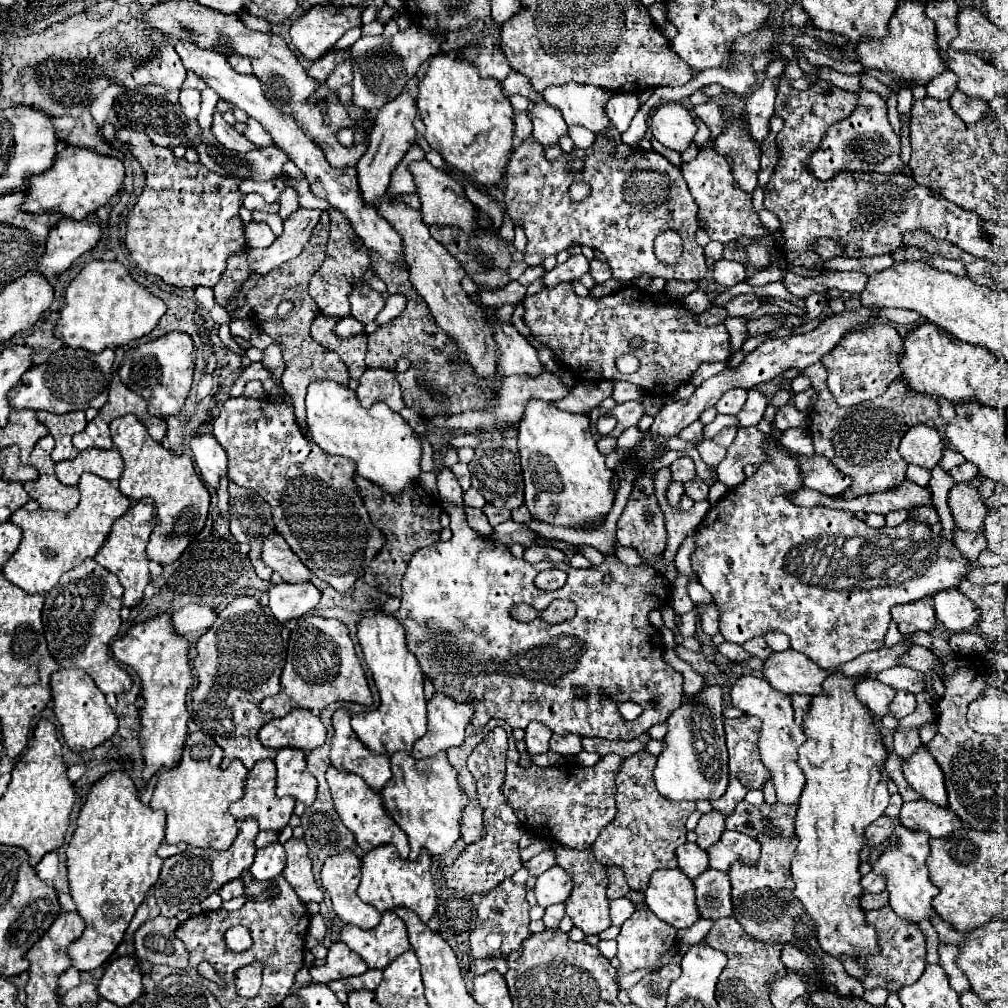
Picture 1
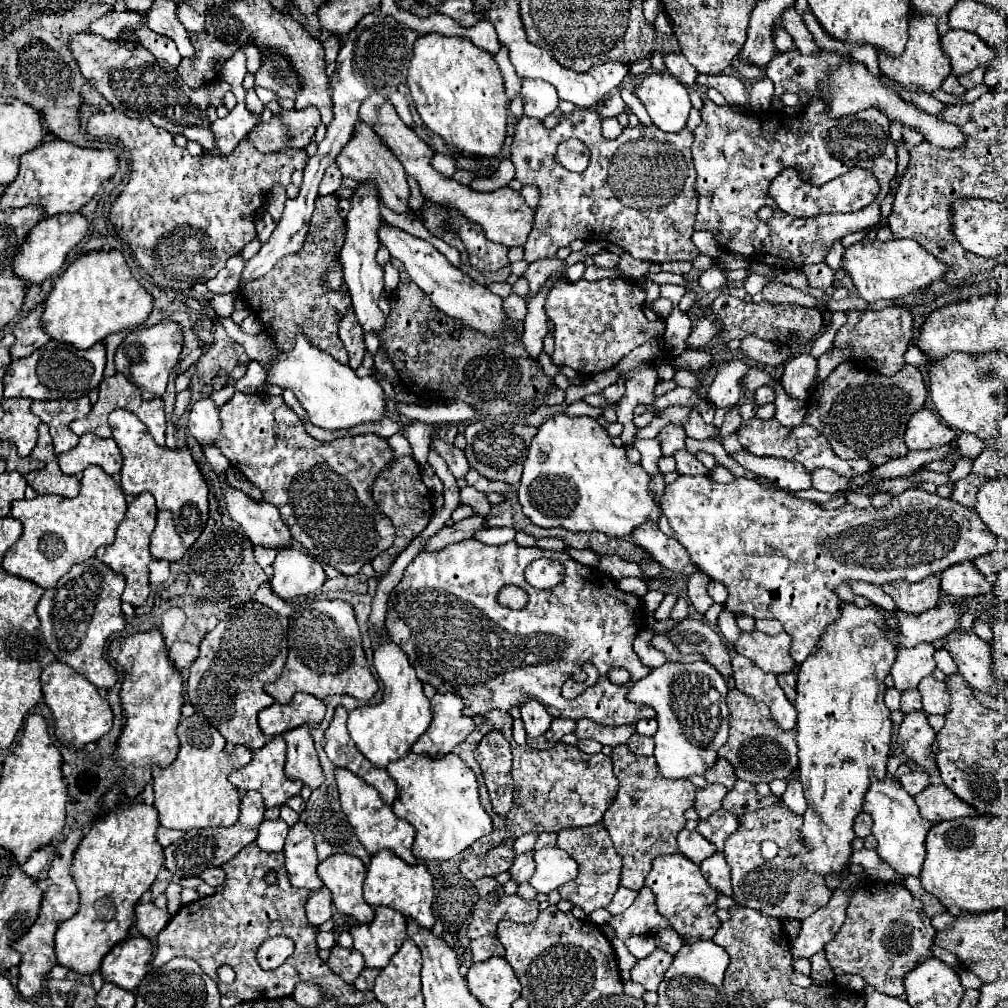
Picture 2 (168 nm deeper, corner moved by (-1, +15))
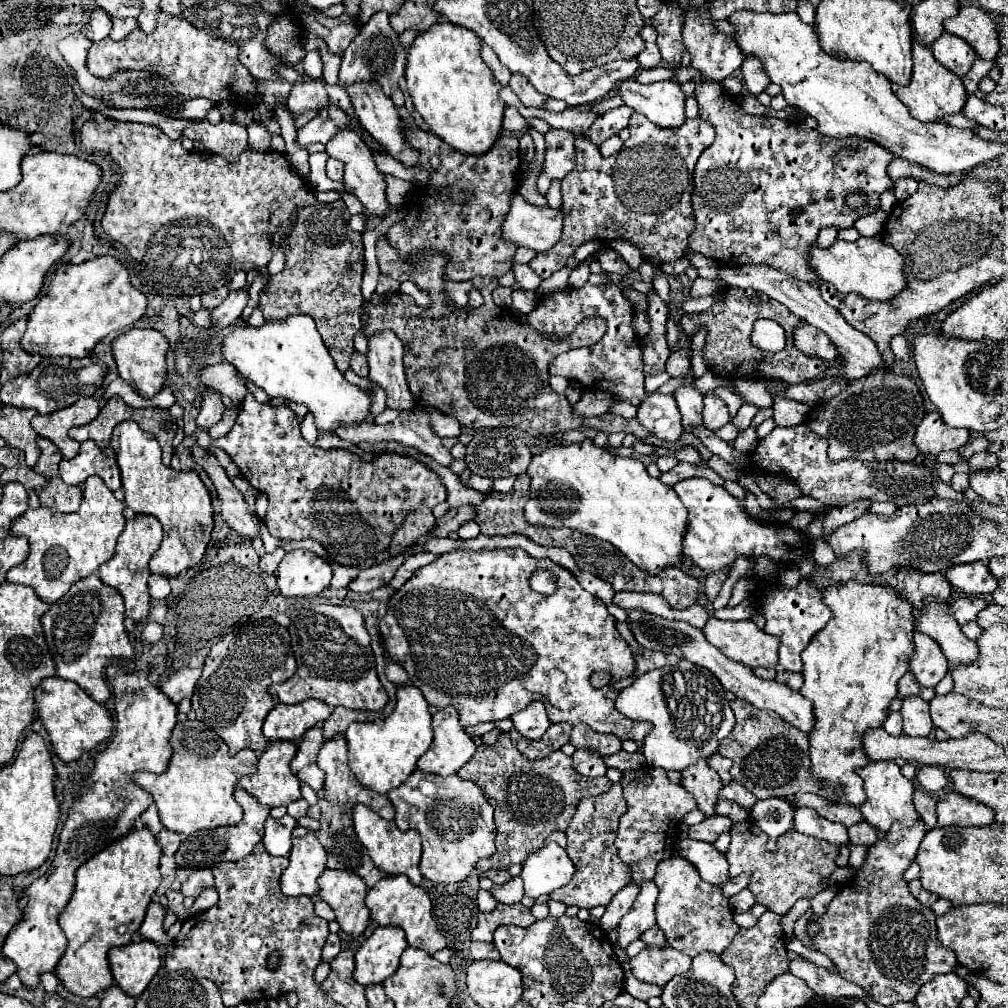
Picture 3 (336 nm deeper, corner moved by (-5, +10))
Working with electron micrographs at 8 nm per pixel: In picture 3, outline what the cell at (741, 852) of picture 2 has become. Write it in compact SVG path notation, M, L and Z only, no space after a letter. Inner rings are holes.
M740 821L730 829L732 843L726 851L726 859L730 863L730 877L736 877L744 871L752 873L750 891L756 895L758 903L766 905L770 911L778 915L786 915L788 909L800 899L812 899L820 889L828 885L822 883L836 869L838 849L826 845L826 841L818 841L816 837L800 835L798 831L790 831L776 841L776 851L768 851L768 837L762 833L752 821Z

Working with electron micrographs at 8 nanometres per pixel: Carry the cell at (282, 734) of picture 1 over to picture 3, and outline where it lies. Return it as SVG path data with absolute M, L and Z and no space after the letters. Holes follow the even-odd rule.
M306 699L296 705L280 703L266 717L262 731L270 741L298 743L308 729L322 725L330 713L332 709L318 699Z

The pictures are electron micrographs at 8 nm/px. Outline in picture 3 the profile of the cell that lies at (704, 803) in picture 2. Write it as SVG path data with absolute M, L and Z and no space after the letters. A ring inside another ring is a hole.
M698 759L694 765L682 771L680 785L694 795L698 809L702 809L706 817L714 815L714 805L718 799L718 791L722 789L722 781L704 759Z

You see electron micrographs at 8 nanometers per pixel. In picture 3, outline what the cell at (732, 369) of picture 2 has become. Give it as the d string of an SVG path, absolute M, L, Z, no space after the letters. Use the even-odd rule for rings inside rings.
M708 391L704 395L704 409L702 409L702 423L704 423L704 427L710 429L710 431L718 431L728 421L730 421L730 415L728 415L726 403L718 395Z

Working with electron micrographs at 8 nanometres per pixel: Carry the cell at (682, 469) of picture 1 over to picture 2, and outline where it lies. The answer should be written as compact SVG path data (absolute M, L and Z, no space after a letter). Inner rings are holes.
M676 424L662 428L658 438L662 440L662 456L674 456L676 452L686 450L686 432Z

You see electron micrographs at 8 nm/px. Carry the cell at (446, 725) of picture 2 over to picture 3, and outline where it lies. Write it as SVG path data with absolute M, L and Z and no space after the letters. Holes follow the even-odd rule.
M446 707L432 717L434 741L430 749L418 759L418 769L434 775L454 775L462 765L466 765L474 753L476 743L464 733L464 727L458 721L458 711Z

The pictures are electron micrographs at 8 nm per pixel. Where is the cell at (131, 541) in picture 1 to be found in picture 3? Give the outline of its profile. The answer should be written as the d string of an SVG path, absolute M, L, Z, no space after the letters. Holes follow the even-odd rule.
M134 515L128 523L126 529L122 531L122 535L118 537L116 543L116 553L110 561L106 561L104 565L100 565L98 569L98 577L104 585L114 587L126 605L126 617L136 621L136 623L144 623L148 619L148 609L150 609L150 595L148 595L148 561L154 555L154 551L160 547L162 543L162 525L158 519L150 517L150 515Z

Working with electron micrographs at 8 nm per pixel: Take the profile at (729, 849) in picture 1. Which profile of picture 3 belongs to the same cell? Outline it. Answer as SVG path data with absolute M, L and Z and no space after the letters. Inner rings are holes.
M714 815L714 817L706 817L698 825L692 825L688 829L688 837L696 839L696 841L714 843L718 839L718 835L724 833L724 831L730 831L730 827L732 827L730 817L718 817L718 815Z

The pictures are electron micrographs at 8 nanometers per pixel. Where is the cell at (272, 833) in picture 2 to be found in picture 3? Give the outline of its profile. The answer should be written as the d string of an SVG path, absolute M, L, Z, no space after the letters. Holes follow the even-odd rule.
M284 815L282 819L266 819L266 833L264 833L264 847L266 851L270 851L272 855L280 855L280 857L288 857L288 851L292 847L290 837L292 837L292 829L296 827L296 819L292 819L290 815Z

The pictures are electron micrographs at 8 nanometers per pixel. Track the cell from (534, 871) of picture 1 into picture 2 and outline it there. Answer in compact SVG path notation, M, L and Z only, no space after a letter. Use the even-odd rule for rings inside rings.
M532 850L526 852L526 854L516 856L514 866L510 868L512 880L516 880L516 882L524 882L524 880L528 880L528 878L534 874L534 866L536 866L536 862L534 862L534 852L532 852Z

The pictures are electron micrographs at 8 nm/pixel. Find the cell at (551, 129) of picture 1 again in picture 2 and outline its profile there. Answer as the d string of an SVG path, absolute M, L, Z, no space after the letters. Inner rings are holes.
M522 80L522 98L524 114L536 120L544 120L548 114L554 114L560 102L556 88L542 80Z

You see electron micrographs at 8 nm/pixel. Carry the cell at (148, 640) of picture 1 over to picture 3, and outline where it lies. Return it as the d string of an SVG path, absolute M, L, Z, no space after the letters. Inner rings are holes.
M110 665L106 669L106 679L116 701L114 735L108 747L96 755L94 771L82 783L76 801L68 809L56 857L48 871L26 889L28 903L22 911L22 921L8 933L4 943L4 955L16 963L16 973L26 987L36 987L42 973L54 971L66 951L66 935L58 927L58 915L72 897L76 869L120 837L128 835L134 829L136 819L152 805L150 793L134 787L130 775L138 769L162 773L170 761L170 733L176 725L178 711L160 687L148 681L148 667L138 673L126 673L118 665Z

